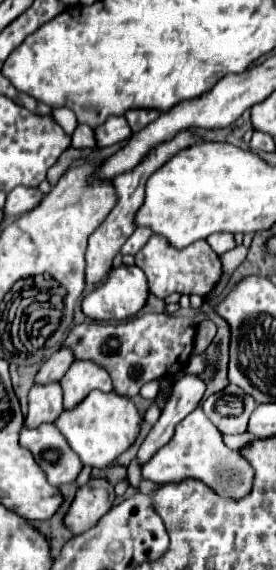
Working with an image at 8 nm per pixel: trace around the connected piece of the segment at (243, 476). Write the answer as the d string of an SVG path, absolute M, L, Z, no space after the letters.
M196 410L180 422L174 438L158 454L154 454L148 464L144 464L142 478L158 484L192 478L204 482L222 498L244 498L252 490L254 468L242 454L230 450L222 440L222 432L206 418L206 414L202 414L202 410Z

